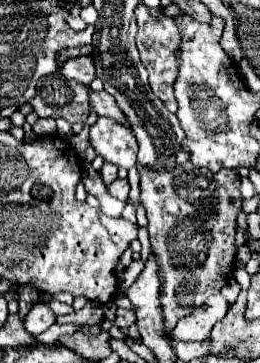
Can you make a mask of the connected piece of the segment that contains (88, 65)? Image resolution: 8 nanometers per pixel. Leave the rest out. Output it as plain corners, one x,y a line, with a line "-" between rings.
80,56
80,58
70,58
64,68
60,70
60,74
68,80
76,80
80,84
90,86
90,82
96,78
94,74
94,62
90,56

